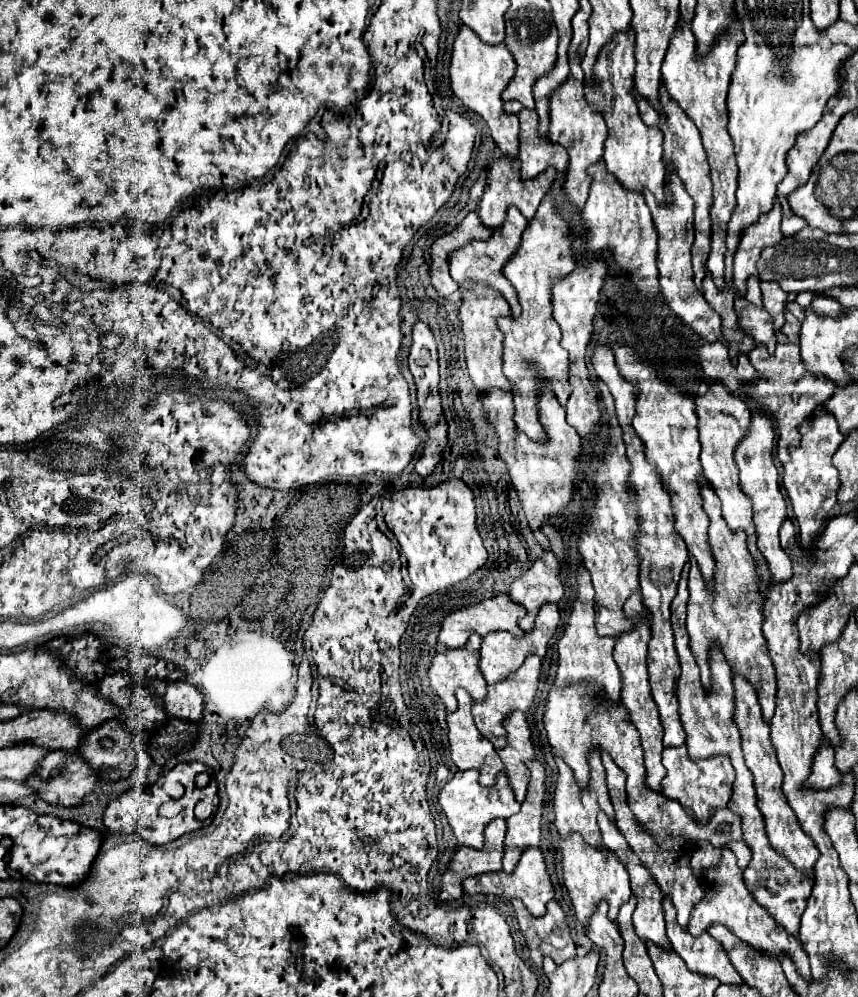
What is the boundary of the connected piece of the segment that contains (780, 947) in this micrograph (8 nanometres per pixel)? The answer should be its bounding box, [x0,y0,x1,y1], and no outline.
[688,848,812,980]

